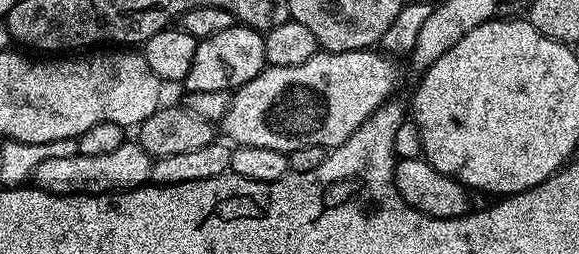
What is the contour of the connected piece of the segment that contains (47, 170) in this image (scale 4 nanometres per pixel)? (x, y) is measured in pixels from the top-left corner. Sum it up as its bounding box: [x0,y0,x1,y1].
[31,139,152,195]

